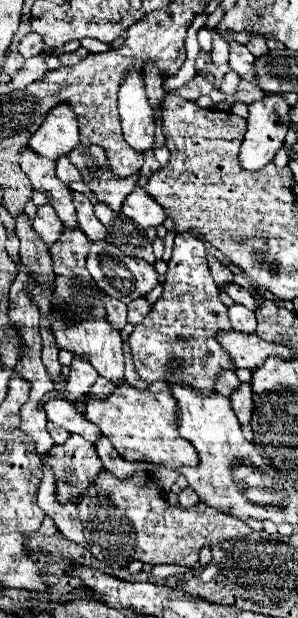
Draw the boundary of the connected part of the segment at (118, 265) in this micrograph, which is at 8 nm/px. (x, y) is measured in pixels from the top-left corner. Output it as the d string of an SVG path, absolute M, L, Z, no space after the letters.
M93 242L91 244L91 254L87 258L87 270L91 272L95 284L105 294L109 294L113 298L119 298L125 304L129 304L131 300L147 296L157 284L157 272L155 272L155 268L149 262L129 258L129 256L125 256L119 248L115 248L109 242Z

